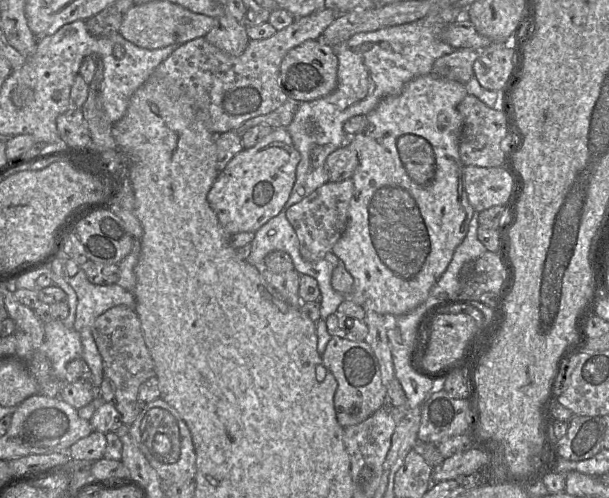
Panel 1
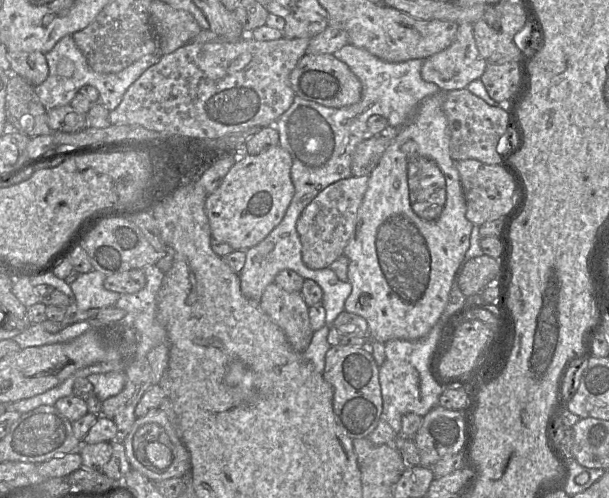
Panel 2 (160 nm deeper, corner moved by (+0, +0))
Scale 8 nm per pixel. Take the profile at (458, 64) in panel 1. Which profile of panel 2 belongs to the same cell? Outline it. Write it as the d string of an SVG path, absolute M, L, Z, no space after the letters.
M464 22L458 25L452 44L443 51L426 58L421 68L422 79L434 83L444 92L466 88L470 82L481 78L488 64L477 49L473 35L473 24Z

